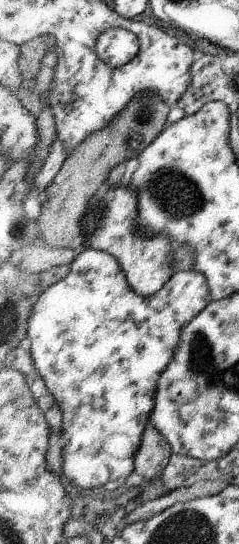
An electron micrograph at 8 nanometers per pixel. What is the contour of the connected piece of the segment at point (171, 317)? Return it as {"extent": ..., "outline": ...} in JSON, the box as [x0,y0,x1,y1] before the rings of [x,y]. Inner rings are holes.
{"extent":[27,246,213,492],"outline":[[[89,246],[86,251],[75,258],[72,263],[71,272],[62,281],[54,284],[48,291],[42,294],[31,317],[27,344],[33,353],[41,376],[46,380],[47,386],[57,397],[63,411],[62,437],[64,442],[64,463],[62,473],[71,480],[72,484],[81,488],[83,492],[103,492],[118,483],[119,479],[130,477],[134,471],[137,471],[137,459],[143,446],[143,437],[156,409],[160,378],[163,377],[163,373],[174,361],[183,338],[183,331],[187,329],[187,325],[190,325],[190,322],[194,321],[213,301],[211,284],[208,281],[207,275],[197,267],[174,274],[174,277],[167,283],[167,286],[164,286],[162,291],[159,291],[151,298],[138,295],[138,292],[131,286],[127,271],[119,259],[111,253]]]}

